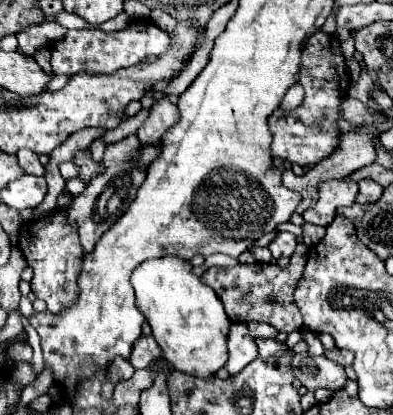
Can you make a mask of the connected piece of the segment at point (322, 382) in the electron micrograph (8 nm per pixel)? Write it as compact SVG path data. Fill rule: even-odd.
M310 351L294 355L292 373L308 391L316 391L318 387L338 391L346 383L346 373L340 365L334 365L324 355L316 357Z

